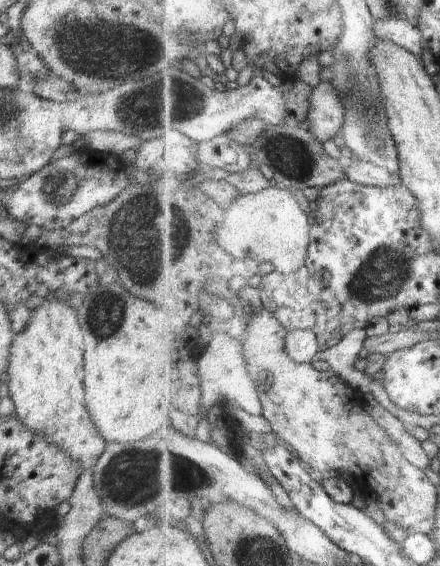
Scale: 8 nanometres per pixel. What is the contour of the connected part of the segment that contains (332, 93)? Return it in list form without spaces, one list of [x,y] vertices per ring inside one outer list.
[[[332,81],[321,82],[311,97],[311,129],[325,144],[343,130],[346,120],[345,104]]]

